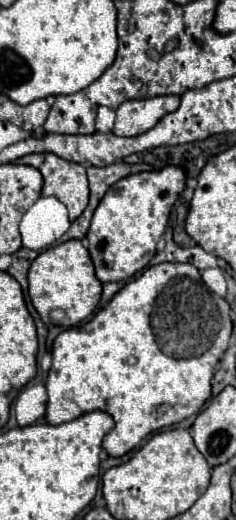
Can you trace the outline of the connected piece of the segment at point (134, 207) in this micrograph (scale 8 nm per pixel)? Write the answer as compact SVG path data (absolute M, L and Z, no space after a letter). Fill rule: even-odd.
M173 165L161 171L145 171L123 177L109 187L93 213L87 233L87 249L95 265L95 275L101 283L125 281L151 263L155 257L157 241L167 227L171 207L183 187L185 171Z

